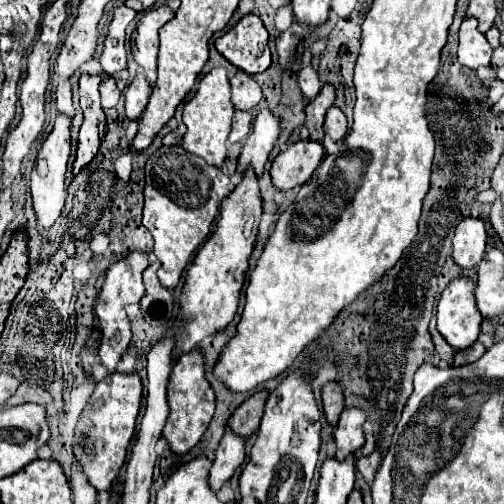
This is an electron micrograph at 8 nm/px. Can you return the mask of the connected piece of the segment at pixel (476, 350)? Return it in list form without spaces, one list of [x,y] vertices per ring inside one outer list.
[[[477,341],[477,343],[473,343],[469,349],[457,351],[457,353],[455,353],[455,363],[453,363],[453,365],[469,365],[469,363],[477,361],[483,353],[485,353],[485,347]]]

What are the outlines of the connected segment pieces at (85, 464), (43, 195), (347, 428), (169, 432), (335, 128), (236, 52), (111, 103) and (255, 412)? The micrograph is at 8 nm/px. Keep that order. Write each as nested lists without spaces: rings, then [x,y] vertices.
[[[111,373],[101,383],[95,385],[95,391],[89,397],[77,425],[75,425],[75,443],[73,453],[79,459],[79,465],[89,479],[89,485],[97,489],[97,495],[111,493],[111,485],[125,463],[129,441],[135,435],[135,423],[141,409],[143,387],[137,373],[123,375]]]
[[[65,113],[57,115],[53,131],[45,139],[31,173],[31,195],[33,195],[33,207],[37,211],[39,231],[47,231],[55,223],[55,219],[61,215],[61,209],[67,197],[65,173],[67,173],[67,161],[69,161],[69,149],[71,149],[71,123],[73,123],[73,117],[65,117]]]
[[[349,407],[343,409],[341,419],[335,427],[335,443],[337,443],[337,459],[345,459],[349,453],[359,451],[359,447],[365,443],[365,433],[363,433],[363,423],[367,415],[359,407]]]
[[[199,347],[177,359],[169,385],[167,385],[167,397],[169,397],[171,411],[169,411],[165,429],[163,429],[163,437],[167,439],[169,447],[175,453],[187,453],[191,447],[199,443],[215,411],[215,393],[205,377],[205,359],[201,357]]]
[[[333,105],[333,107],[327,111],[323,129],[325,129],[325,135],[327,135],[329,139],[333,139],[333,141],[339,141],[339,139],[345,137],[345,133],[347,133],[347,119],[345,119],[345,115],[343,115],[343,111],[341,111],[339,107]]]
[[[253,13],[245,15],[233,29],[215,41],[217,51],[235,67],[255,75],[271,65],[267,31]]]
[[[113,77],[101,83],[99,93],[101,93],[101,107],[103,107],[103,109],[113,109],[113,107],[119,103],[121,91],[117,89],[117,85],[115,85],[115,79],[113,79]]]
[[[259,391],[255,395],[251,395],[247,401],[243,401],[237,411],[231,415],[229,419],[229,427],[239,433],[239,435],[251,435],[253,431],[259,429],[261,423],[261,415],[263,415],[263,407],[265,401],[269,397],[269,391]]]

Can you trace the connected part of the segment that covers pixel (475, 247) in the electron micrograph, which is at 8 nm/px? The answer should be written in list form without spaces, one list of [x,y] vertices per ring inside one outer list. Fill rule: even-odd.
[[[465,217],[459,221],[455,227],[455,237],[453,237],[453,259],[459,267],[471,269],[475,267],[487,245],[487,227],[485,221],[479,217]]]

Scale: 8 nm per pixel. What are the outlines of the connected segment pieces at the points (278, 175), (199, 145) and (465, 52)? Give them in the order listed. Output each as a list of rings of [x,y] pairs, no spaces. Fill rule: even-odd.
[[[311,139],[295,141],[287,151],[279,153],[271,163],[271,179],[277,189],[289,191],[311,179],[313,171],[325,157],[323,143]]]
[[[215,67],[199,81],[195,95],[183,107],[183,123],[187,125],[187,133],[183,135],[183,149],[193,155],[203,157],[209,165],[221,167],[221,163],[227,155],[227,135],[231,131],[233,113],[235,113],[235,109],[231,103],[227,69]]]
[[[465,19],[459,29],[459,49],[457,57],[463,67],[479,69],[491,65],[493,47],[487,43],[485,35],[479,33],[475,19]]]

